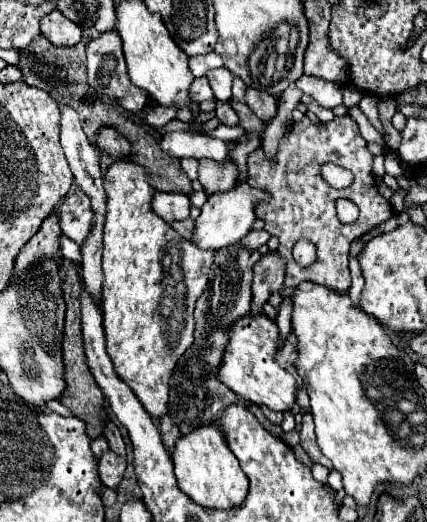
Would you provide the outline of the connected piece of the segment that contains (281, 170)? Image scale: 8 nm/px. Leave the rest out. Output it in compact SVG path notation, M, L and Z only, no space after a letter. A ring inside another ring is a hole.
M307 116L301 122L293 122L293 128L285 132L279 140L279 148L275 160L267 158L263 148L255 150L249 156L249 178L247 184L251 188L259 188L267 192L271 198L261 200L255 206L255 216L265 222L265 230L271 236L279 238L279 252L287 258L287 274L285 286L297 286L303 280L313 280L331 290L347 290L351 284L351 276L347 270L349 246L355 238L367 234L379 224L387 222L393 216L391 204L379 196L377 186L373 184L373 156L367 150L367 142L363 140L357 122L351 116L333 118L327 124L315 124ZM325 162L333 162L341 168L353 172L355 182L349 188L335 190L329 184L321 184L321 166ZM337 198L347 198L359 206L359 220L353 224L343 224L337 218L335 202ZM297 240L309 240L317 246L317 260L309 268L295 264L291 256L291 248Z

